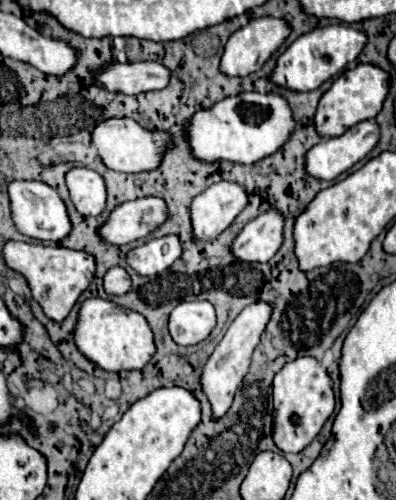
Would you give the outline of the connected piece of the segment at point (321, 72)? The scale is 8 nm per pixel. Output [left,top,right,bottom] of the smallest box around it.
[270,24,366,92]

